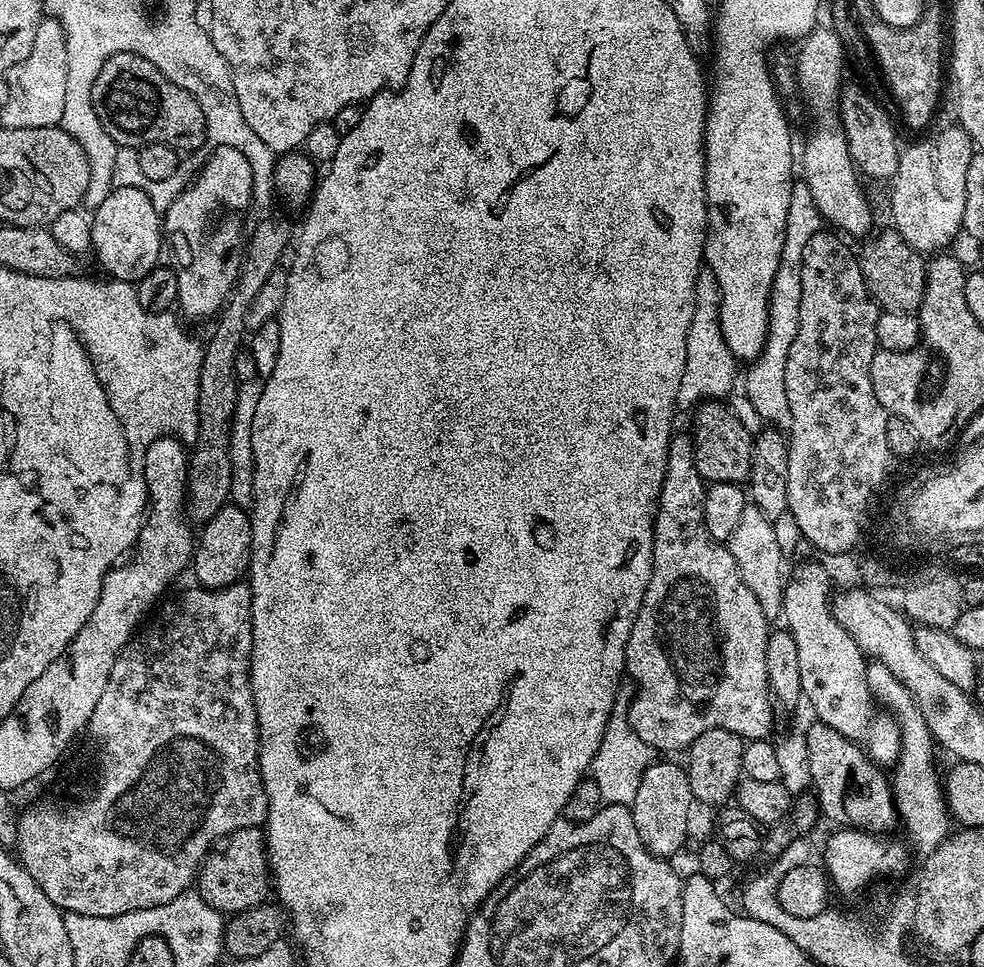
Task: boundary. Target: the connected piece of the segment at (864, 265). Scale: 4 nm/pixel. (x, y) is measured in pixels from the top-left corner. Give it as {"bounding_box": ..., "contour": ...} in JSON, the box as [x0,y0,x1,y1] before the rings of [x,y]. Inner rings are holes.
{"bounding_box":[858,231,930,313],"contour":[[[877,231],[863,241],[864,249],[858,252],[858,259],[864,281],[883,311],[915,313],[924,301],[924,290],[928,287],[930,272],[924,269],[925,257],[915,252],[897,232],[887,231]]]}

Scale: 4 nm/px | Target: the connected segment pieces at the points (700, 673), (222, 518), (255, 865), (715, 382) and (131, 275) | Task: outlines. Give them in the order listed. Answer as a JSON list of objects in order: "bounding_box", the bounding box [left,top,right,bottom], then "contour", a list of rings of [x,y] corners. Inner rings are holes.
[{"bounding_box":[624,435,774,754],"contour":[[[673,435],[668,443],[668,461],[666,462],[666,474],[660,491],[660,501],[656,503],[656,524],[652,527],[652,573],[650,582],[644,591],[642,606],[638,610],[638,618],[634,622],[634,630],[630,630],[630,638],[626,642],[626,658],[624,666],[627,675],[634,681],[634,695],[628,706],[628,721],[646,742],[657,753],[672,754],[668,752],[683,753],[698,738],[698,734],[706,734],[706,730],[725,728],[734,734],[738,734],[746,742],[750,740],[762,740],[771,737],[772,732],[772,708],[774,701],[771,692],[768,691],[768,675],[766,674],[766,646],[770,635],[770,621],[766,614],[762,614],[762,606],[758,606],[758,598],[754,598],[754,590],[746,586],[742,574],[738,570],[738,562],[734,558],[731,547],[710,538],[710,534],[704,525],[704,489],[706,481],[698,474],[698,466],[694,462],[694,444],[691,435]]]},{"bounding_box":[190,502,252,588],"contour":[[[229,502],[199,529],[190,572],[196,575],[195,583],[201,588],[225,588],[239,584],[245,579],[251,553],[252,517],[245,509]]]},{"bounding_box":[198,827,270,914],"contour":[[[263,827],[243,828],[227,837],[200,866],[198,877],[200,897],[214,910],[222,914],[231,914],[257,908],[270,896],[270,869],[266,832]]]},{"bounding_box":[676,268,738,411],"contour":[[[707,268],[701,269],[698,282],[695,283],[695,310],[691,319],[690,330],[687,331],[686,340],[686,370],[682,372],[682,382],[679,383],[678,398],[676,405],[684,411],[695,409],[700,403],[709,400],[722,400],[728,395],[735,382],[738,382],[738,372],[736,376],[738,362],[729,347],[726,346],[724,335],[721,330],[721,287],[713,272]]]},{"bounding_box":[90,187,162,282],"contour":[[[113,187],[109,196],[100,206],[94,209],[90,216],[92,222],[92,247],[91,251],[96,252],[100,264],[114,280],[127,280],[138,282],[150,270],[157,267],[162,252],[162,216],[155,212],[150,204],[150,198],[142,189],[136,188],[115,188]]]}]

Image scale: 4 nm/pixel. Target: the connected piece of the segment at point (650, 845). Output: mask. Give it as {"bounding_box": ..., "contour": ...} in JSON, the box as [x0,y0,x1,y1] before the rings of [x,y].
{"bounding_box":[630,759,694,858],"contour":[[[671,759],[661,760],[664,760],[661,764],[660,761],[652,763],[646,770],[646,774],[642,774],[642,786],[638,786],[638,794],[634,794],[634,802],[630,807],[634,818],[634,827],[638,830],[638,838],[642,838],[642,846],[646,846],[646,850],[650,854],[672,858],[685,847],[683,844],[688,840],[688,815],[692,812],[694,801],[687,771],[681,765],[679,768],[678,765],[671,764],[668,761]]]}

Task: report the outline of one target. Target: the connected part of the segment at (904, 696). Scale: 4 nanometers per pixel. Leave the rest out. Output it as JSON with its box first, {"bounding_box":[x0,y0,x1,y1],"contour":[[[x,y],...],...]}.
{"bounding_box":[867,663,950,857],"contour":[[[873,663],[867,672],[867,685],[870,686],[873,699],[886,709],[896,720],[900,732],[899,758],[893,765],[890,776],[892,795],[895,798],[897,815],[906,824],[906,832],[910,835],[914,846],[913,853],[917,857],[929,856],[937,849],[950,832],[950,817],[944,801],[940,776],[934,766],[935,740],[919,711],[912,693],[891,674],[890,670],[880,663]]]}

